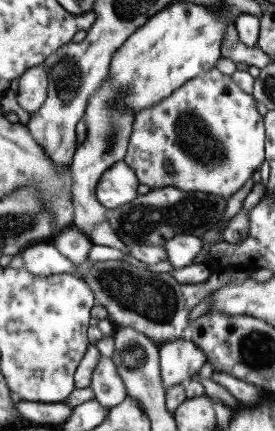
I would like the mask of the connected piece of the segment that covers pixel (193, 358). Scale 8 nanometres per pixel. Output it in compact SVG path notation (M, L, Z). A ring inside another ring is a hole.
M187 337L167 340L158 345L158 364L161 378L161 386L167 392L167 388L173 385L183 385L183 382L191 376L197 374L197 370L205 363L203 350L197 344L191 342Z

